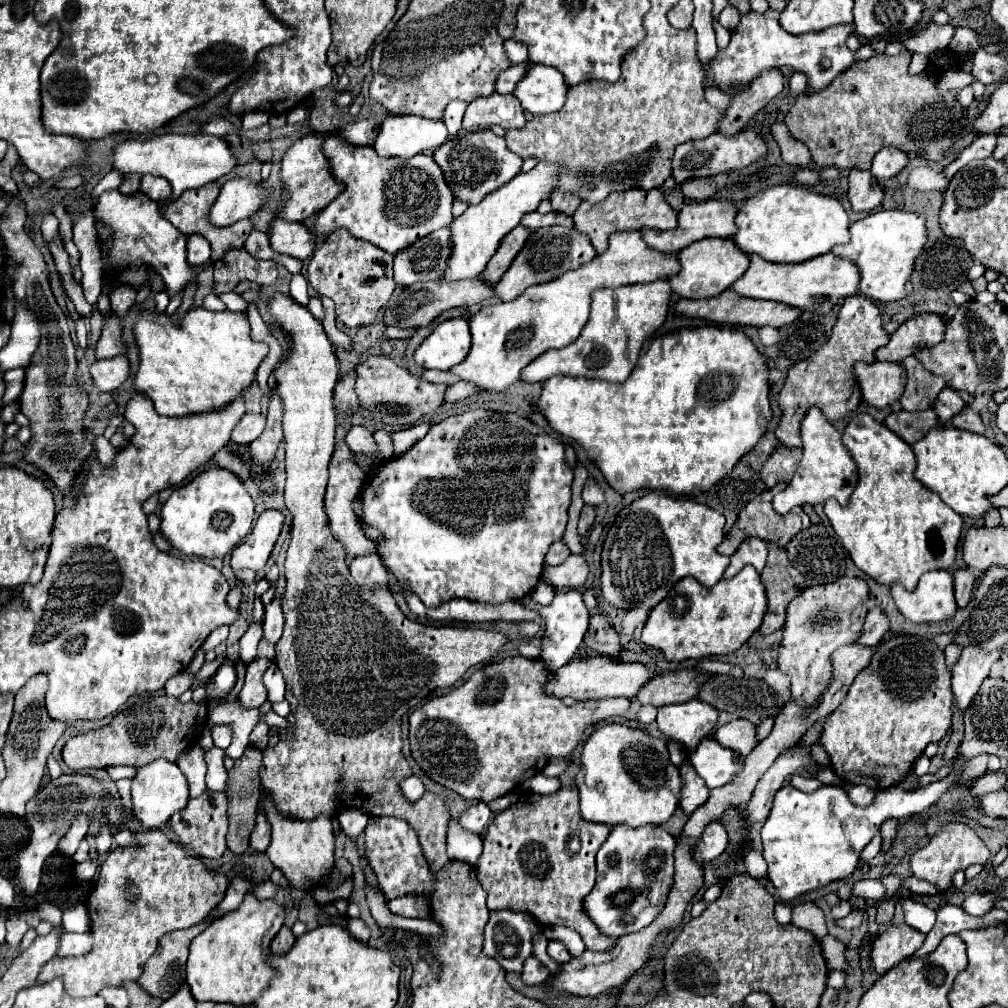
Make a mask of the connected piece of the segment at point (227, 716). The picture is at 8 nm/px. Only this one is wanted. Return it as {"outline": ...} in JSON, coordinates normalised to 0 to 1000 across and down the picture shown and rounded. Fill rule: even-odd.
{"outline":[[[232,690],[230,696],[218,696],[212,704],[208,704],[204,719],[207,723],[212,720],[228,720],[230,722],[230,738],[224,742],[224,748],[230,754],[236,754],[246,740],[246,730],[256,716],[266,716],[274,722],[284,722],[284,714],[276,710],[272,704],[260,708],[258,702],[244,702],[238,698],[238,692]]]}

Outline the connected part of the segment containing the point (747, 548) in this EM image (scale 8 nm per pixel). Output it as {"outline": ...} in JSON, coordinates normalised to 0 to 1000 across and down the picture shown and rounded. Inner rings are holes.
{"outline":[[[740,534],[732,546],[724,552],[724,560],[718,565],[718,573],[728,573],[740,560],[746,560],[752,567],[756,567],[762,552],[762,540],[754,534]]]}

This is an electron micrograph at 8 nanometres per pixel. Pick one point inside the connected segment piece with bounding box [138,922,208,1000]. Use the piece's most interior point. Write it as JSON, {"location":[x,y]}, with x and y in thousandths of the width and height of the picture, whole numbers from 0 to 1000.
{"location":[162,966]}

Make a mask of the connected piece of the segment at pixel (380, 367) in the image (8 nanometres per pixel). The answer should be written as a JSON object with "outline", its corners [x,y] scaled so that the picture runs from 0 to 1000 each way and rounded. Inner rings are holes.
{"outline":[[[367,353],[361,361],[353,363],[353,391],[359,397],[363,409],[379,421],[387,423],[409,423],[421,413],[429,411],[440,401],[440,391],[444,381],[429,381],[411,371],[403,365],[393,363],[385,353]]]}

